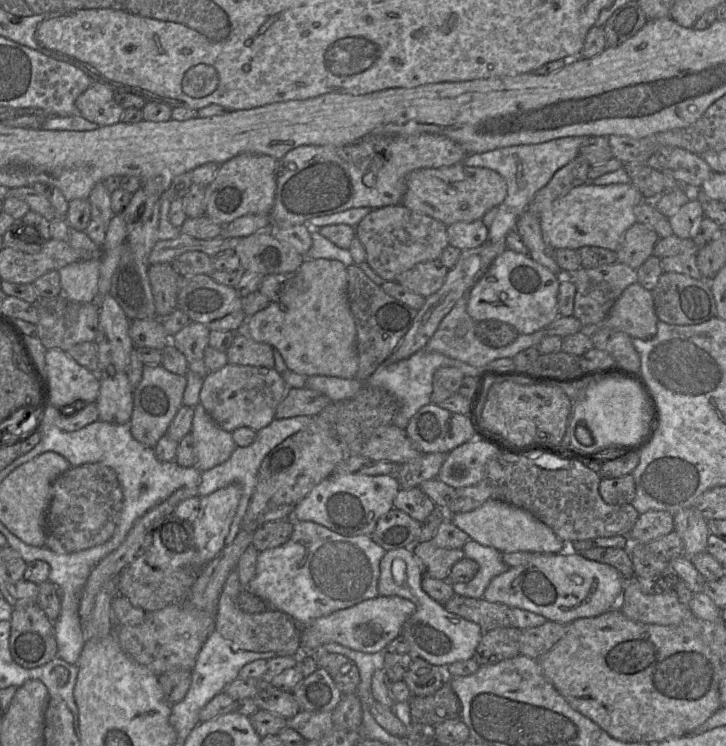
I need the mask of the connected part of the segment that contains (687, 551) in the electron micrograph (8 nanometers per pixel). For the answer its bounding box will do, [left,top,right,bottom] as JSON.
[673,508,710,558]

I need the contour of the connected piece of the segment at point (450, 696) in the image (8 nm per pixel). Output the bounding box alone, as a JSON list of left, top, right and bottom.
[404,683,461,728]

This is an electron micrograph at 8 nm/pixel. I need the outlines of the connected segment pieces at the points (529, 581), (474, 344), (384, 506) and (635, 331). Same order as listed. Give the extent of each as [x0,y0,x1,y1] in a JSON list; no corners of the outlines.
[[483,547,624,624],[425,296,546,368],[291,472,399,536],[600,282,658,339]]

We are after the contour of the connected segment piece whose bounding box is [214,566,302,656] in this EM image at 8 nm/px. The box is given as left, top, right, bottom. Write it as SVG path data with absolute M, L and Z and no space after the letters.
M236 566L227 576L220 593L214 630L236 649L259 653L274 652L278 656L302 655L300 651L300 625L286 613L274 608L269 608L262 613L243 612L237 604L237 596L242 588Z

